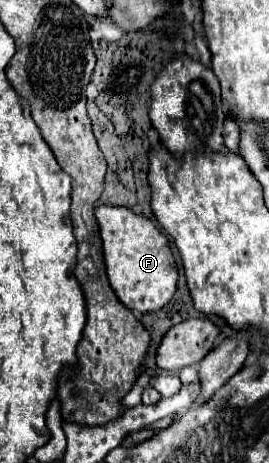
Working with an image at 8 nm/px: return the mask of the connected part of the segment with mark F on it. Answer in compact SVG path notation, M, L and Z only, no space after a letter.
M97 206L95 212L107 276L117 298L131 310L155 312L163 308L177 288L177 268L169 250L169 240L145 216L137 216L125 206Z

